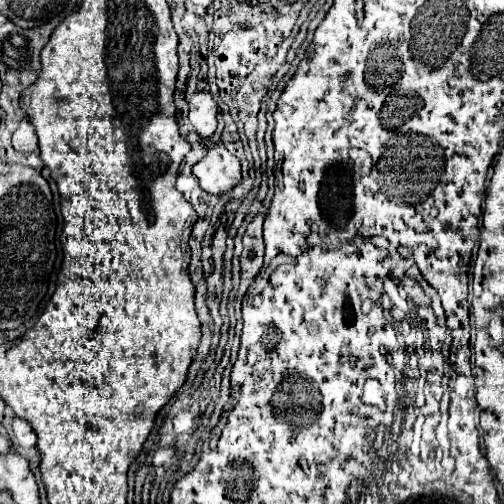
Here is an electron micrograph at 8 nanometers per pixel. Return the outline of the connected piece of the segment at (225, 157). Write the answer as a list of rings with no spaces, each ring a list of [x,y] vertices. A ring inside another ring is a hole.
[[[222,142],[214,144],[200,162],[192,166],[194,176],[200,182],[200,188],[208,194],[224,194],[232,190],[240,180],[240,160],[226,150]]]

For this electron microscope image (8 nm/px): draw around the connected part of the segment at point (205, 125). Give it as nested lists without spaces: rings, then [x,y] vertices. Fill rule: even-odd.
[[[208,90],[196,92],[190,98],[190,122],[194,126],[194,130],[202,136],[202,138],[210,138],[218,126],[218,106],[212,100],[212,94]]]

